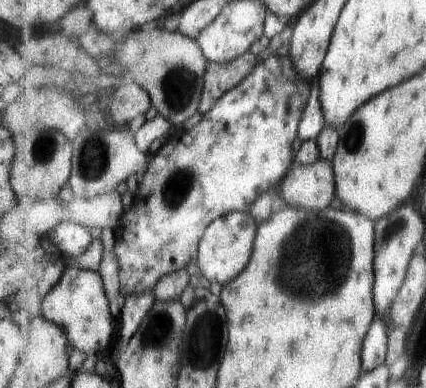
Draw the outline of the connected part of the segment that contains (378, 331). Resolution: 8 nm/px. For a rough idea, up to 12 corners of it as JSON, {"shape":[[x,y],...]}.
{"shape":[[376,318],[364,346],[364,372],[387,362],[389,321]]}

